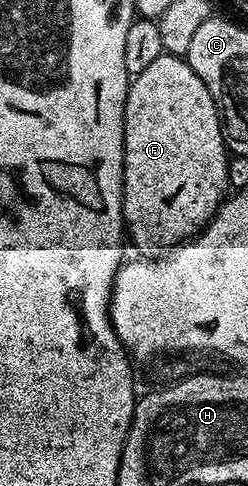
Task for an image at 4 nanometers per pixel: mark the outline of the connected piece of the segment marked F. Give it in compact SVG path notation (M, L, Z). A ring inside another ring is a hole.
M167 54L154 58L154 63L146 66L146 70L142 70L142 74L135 76L129 83L128 97L124 103L124 214L122 219L131 243L133 240L140 248L148 248L151 244L171 246L199 236L220 209L220 205L225 203L226 193L230 188L228 183L229 159L230 153L228 147L224 145L224 135L220 129L220 115L216 109L216 103L210 90L206 90L202 78L194 74L187 59Z

